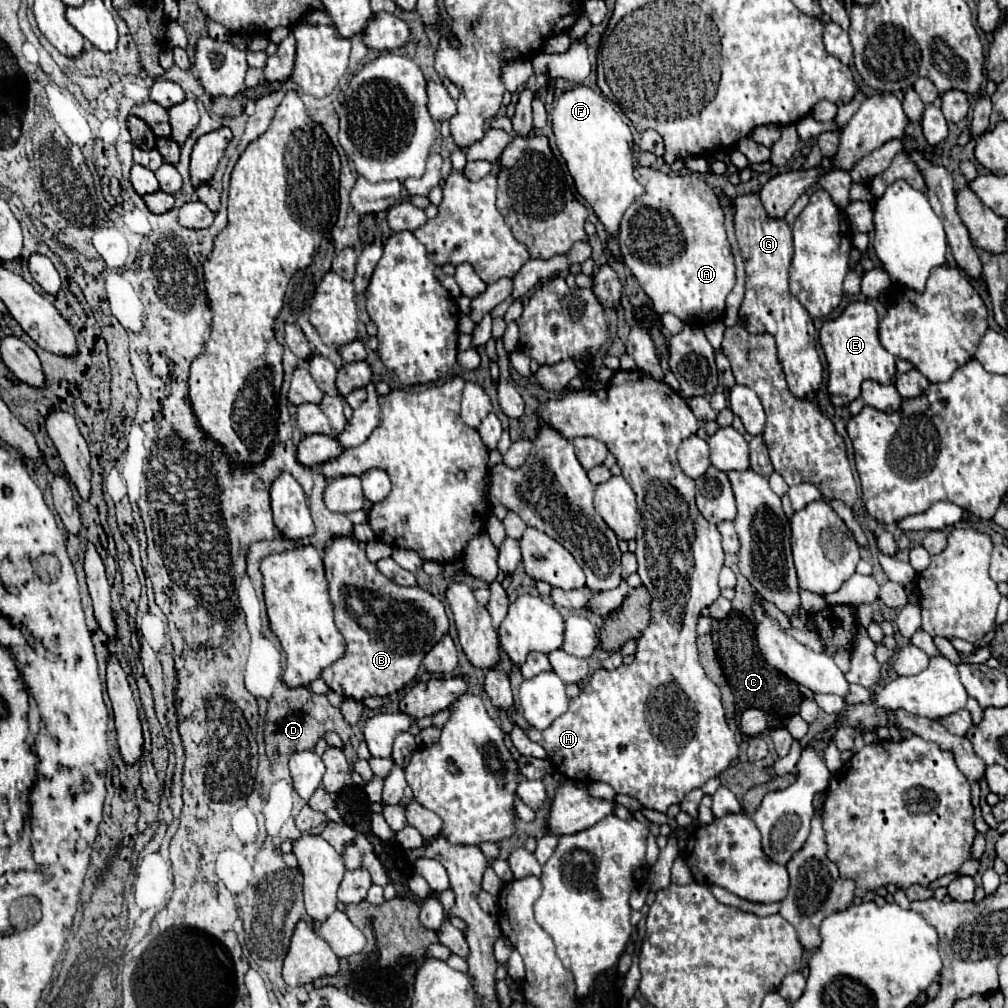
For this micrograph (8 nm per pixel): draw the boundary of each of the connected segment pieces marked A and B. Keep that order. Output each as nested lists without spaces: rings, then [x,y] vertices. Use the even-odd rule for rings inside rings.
[[[635,167],[635,179],[643,181],[645,193],[629,205],[621,221],[619,245],[625,265],[639,281],[639,287],[653,301],[659,315],[669,311],[689,325],[707,325],[721,319],[725,313],[725,297],[735,287],[735,263],[725,235],[723,211],[717,195],[707,187],[699,173],[665,175],[651,167]]]
[[[335,537],[325,549],[323,563],[329,583],[329,597],[335,611],[335,625],[345,639],[345,653],[341,659],[323,669],[321,679],[345,699],[363,701],[367,697],[387,697],[415,677],[425,653],[429,653],[429,649],[449,631],[445,607],[437,597],[421,587],[401,587],[389,581],[389,577],[385,577],[377,565],[367,559],[365,549],[351,537]]]

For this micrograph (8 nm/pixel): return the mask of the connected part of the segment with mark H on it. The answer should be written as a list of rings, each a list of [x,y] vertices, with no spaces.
[[[615,371],[615,377],[609,381],[607,385],[607,397],[601,399],[597,397],[597,393],[593,391],[575,391],[575,393],[569,393],[565,395],[563,399],[555,399],[555,401],[545,401],[541,407],[539,407],[539,413],[541,417],[545,419],[545,423],[553,425],[563,437],[567,439],[575,439],[575,437],[595,437],[599,441],[603,441],[609,449],[609,453],[615,455],[617,459],[617,465],[621,467],[623,471],[623,477],[625,481],[633,487],[635,495],[637,495],[637,505],[639,505],[639,513],[641,513],[641,521],[639,521],[639,529],[637,529],[637,561],[639,561],[639,577],[643,581],[643,585],[647,587],[647,591],[651,593],[651,621],[649,621],[649,627],[643,631],[643,635],[639,637],[639,645],[637,645],[637,653],[635,653],[635,659],[631,665],[621,665],[613,671],[605,671],[605,669],[597,669],[593,675],[591,675],[591,681],[587,681],[581,689],[581,693],[577,697],[571,699],[569,703],[569,711],[565,715],[561,715],[549,729],[529,729],[527,731],[527,737],[535,743],[539,743],[545,751],[547,751],[547,759],[549,763],[555,767],[555,771],[567,779],[575,779],[579,783],[587,783],[587,781],[603,781],[607,785],[611,785],[615,789],[615,793],[623,793],[623,795],[629,795],[629,797],[635,797],[643,807],[647,809],[655,809],[655,811],[661,811],[665,813],[669,809],[669,805],[673,803],[681,803],[681,799],[691,791],[691,789],[697,789],[697,787],[703,787],[705,781],[709,781],[711,777],[719,777],[725,769],[729,769],[729,765],[739,759],[739,745],[735,741],[735,733],[733,729],[727,725],[725,721],[725,711],[723,711],[723,705],[721,705],[721,691],[719,687],[705,675],[701,663],[699,663],[699,655],[697,655],[697,647],[695,647],[695,639],[697,639],[697,619],[701,615],[701,611],[705,607],[709,607],[717,597],[719,597],[719,585],[717,585],[717,577],[719,577],[719,571],[723,567],[723,549],[721,549],[721,535],[717,533],[717,527],[715,525],[709,525],[701,513],[697,513],[697,505],[693,501],[695,493],[693,493],[693,479],[689,479],[679,463],[677,463],[677,447],[679,443],[683,441],[683,437],[689,437],[693,435],[697,429],[699,429],[699,423],[697,423],[697,417],[693,415],[693,411],[689,409],[689,405],[681,399],[681,395],[677,395],[677,391],[673,391],[667,383],[663,381],[657,381],[641,371]]]

